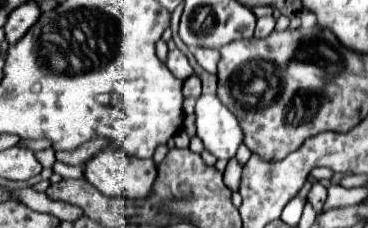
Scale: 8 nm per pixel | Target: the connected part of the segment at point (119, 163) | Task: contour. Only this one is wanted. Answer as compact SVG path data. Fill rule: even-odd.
M103 149L85 165L85 179L109 197L147 199L153 193L153 183L157 179L157 165L153 163L153 159L135 159L129 157L125 151Z

